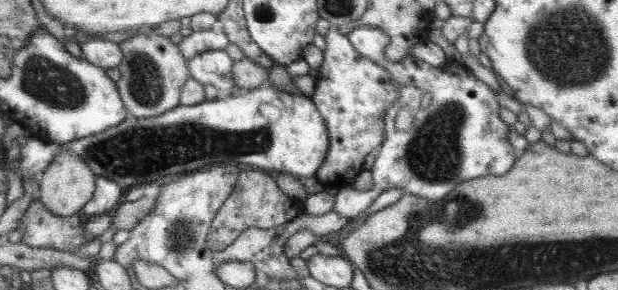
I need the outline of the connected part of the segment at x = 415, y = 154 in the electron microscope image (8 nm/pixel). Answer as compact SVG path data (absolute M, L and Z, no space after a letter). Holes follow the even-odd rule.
M354 24L345 29L348 41L363 58L372 60L392 76L398 85L398 97L382 117L385 134L379 152L370 168L370 189L358 191L350 185L335 193L333 211L349 221L370 206L382 191L399 187L404 193L438 201L450 193L456 183L482 175L504 175L518 154L514 153L506 133L512 126L500 120L500 105L492 89L478 80L462 64L448 58L442 67L432 67L412 55L393 62L384 57L384 45L376 27ZM430 94L430 105L422 107L422 96ZM408 107L412 124L406 131L394 128L396 111Z

